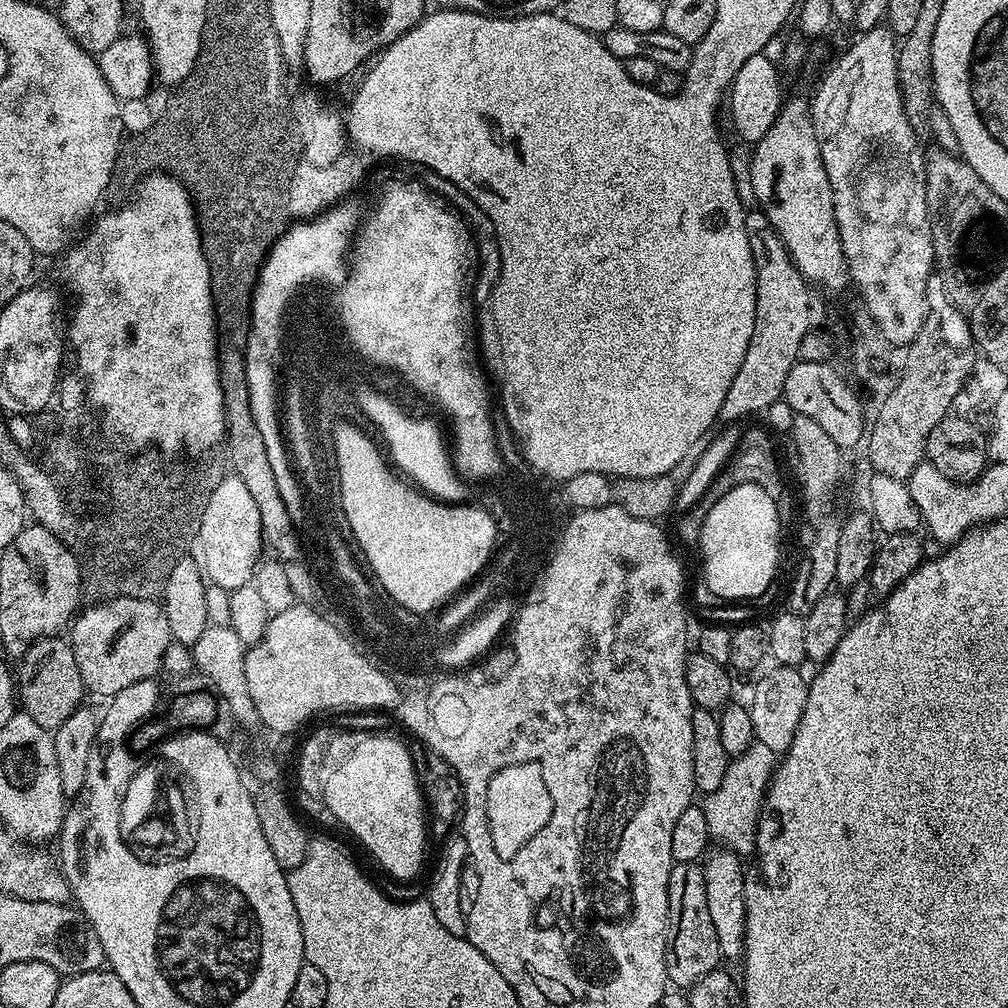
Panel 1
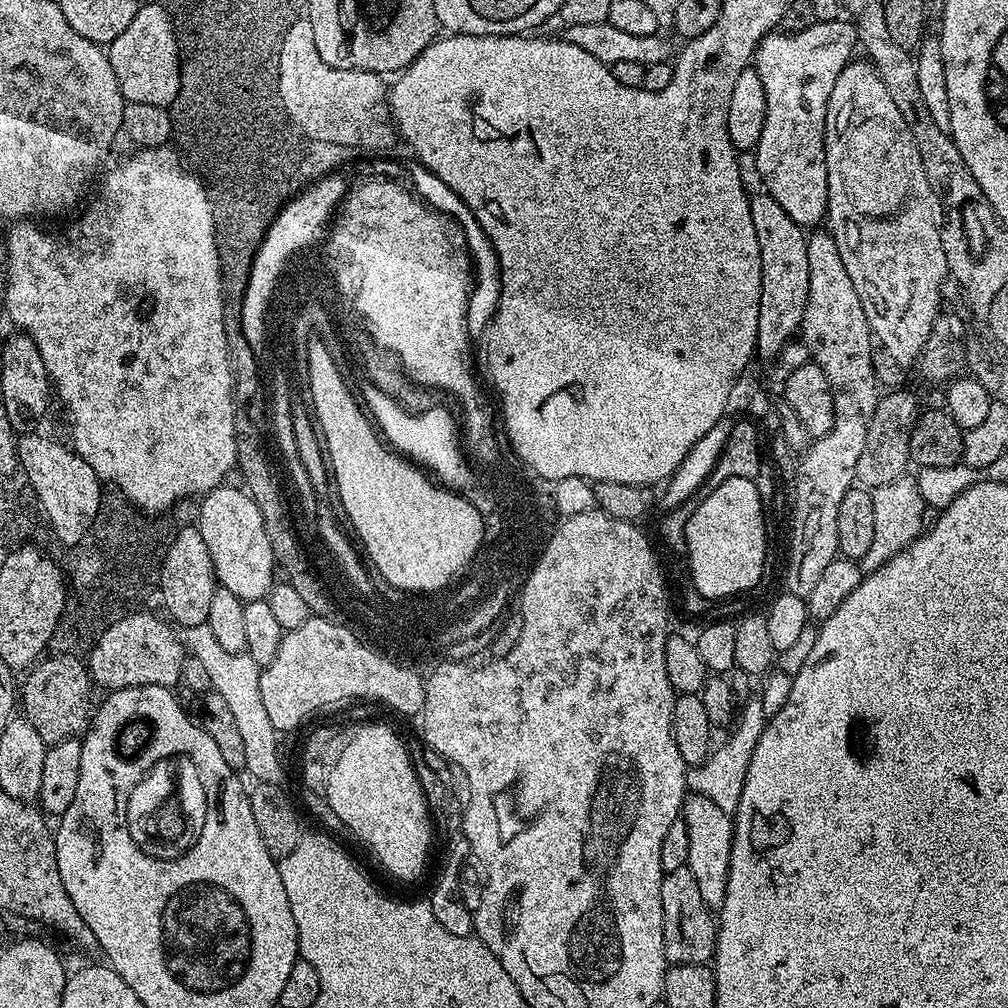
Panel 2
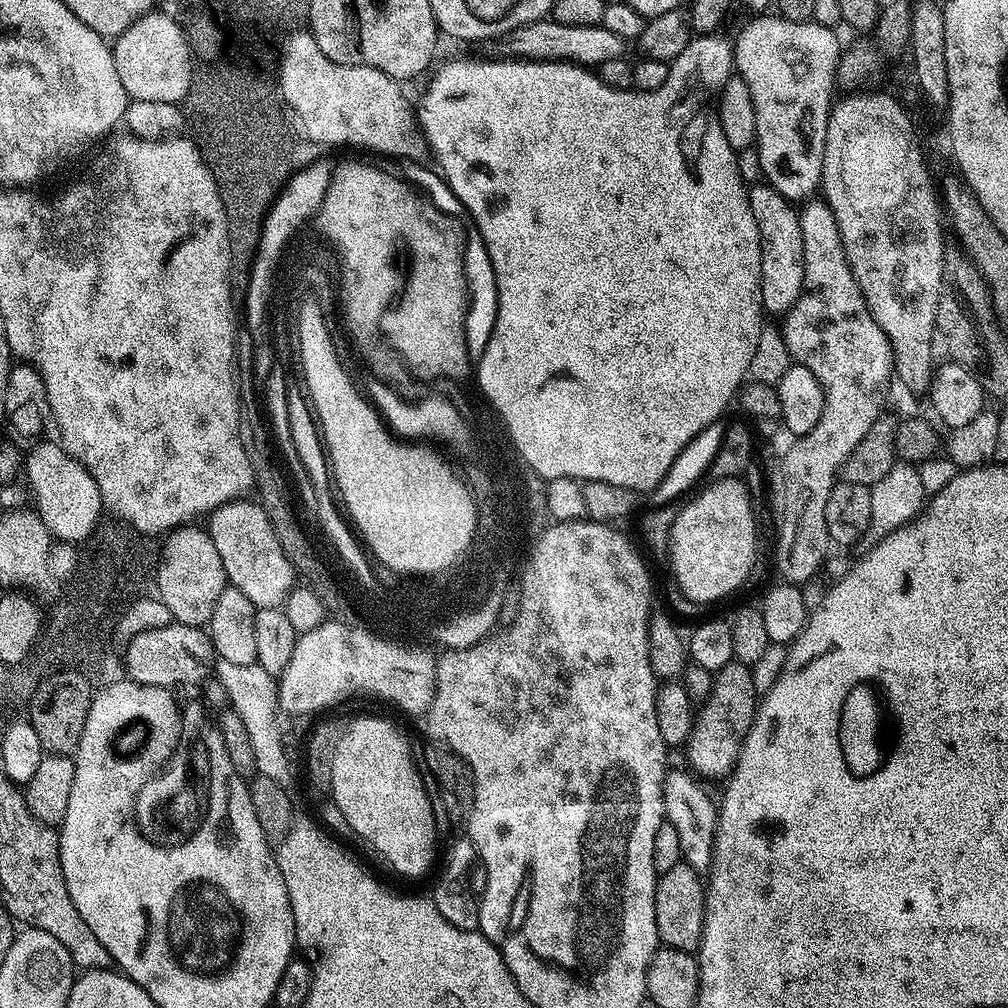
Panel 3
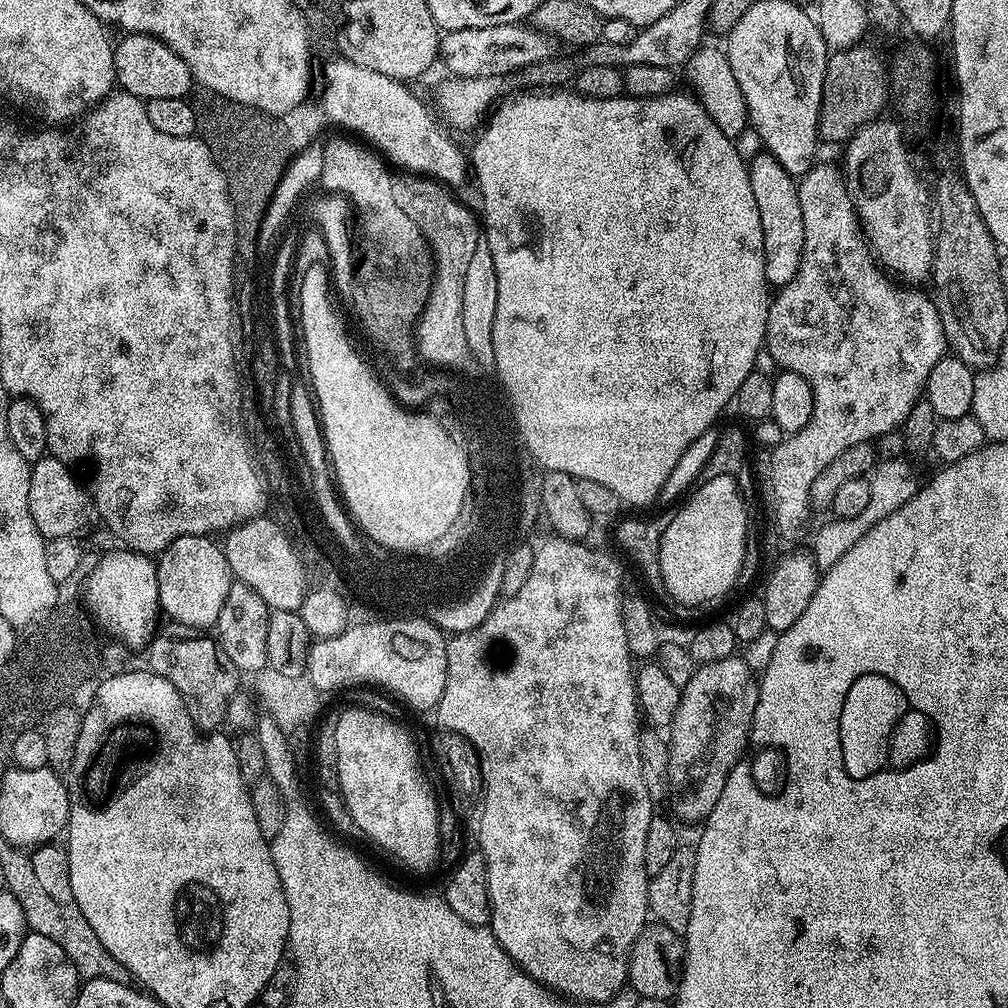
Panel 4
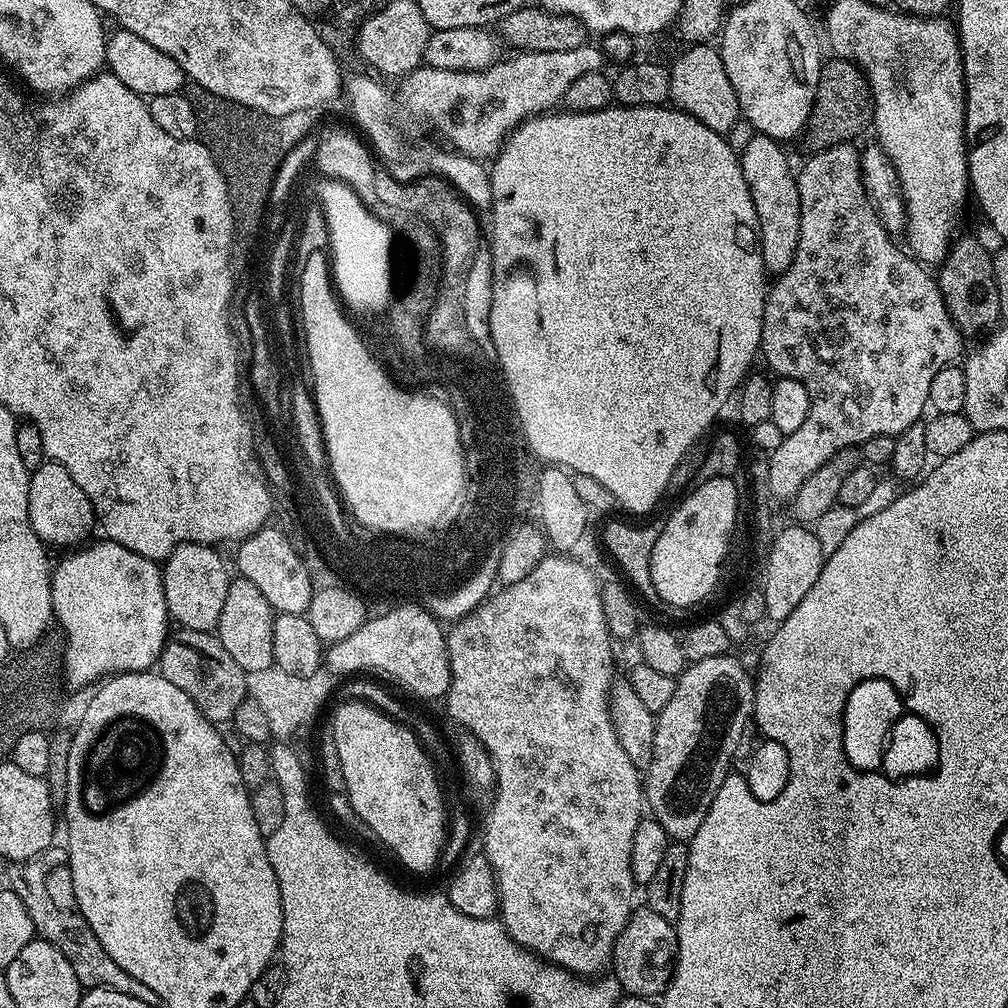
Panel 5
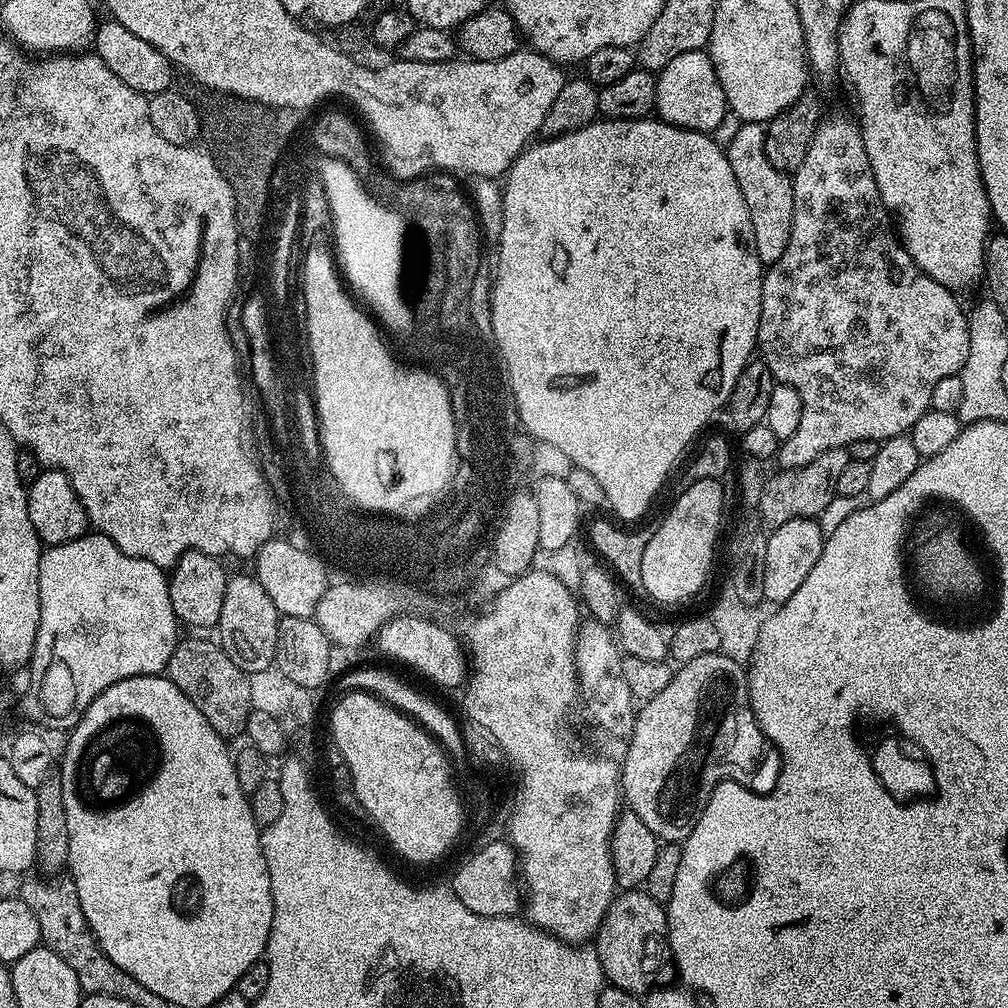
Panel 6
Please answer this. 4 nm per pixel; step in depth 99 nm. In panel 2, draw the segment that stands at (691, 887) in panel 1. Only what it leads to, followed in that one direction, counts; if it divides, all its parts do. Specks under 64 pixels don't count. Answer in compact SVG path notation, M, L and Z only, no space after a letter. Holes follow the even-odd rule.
M687 866L665 872L662 878L662 914L664 959L669 965L708 964L715 957L717 921L710 907L702 900L698 881Z

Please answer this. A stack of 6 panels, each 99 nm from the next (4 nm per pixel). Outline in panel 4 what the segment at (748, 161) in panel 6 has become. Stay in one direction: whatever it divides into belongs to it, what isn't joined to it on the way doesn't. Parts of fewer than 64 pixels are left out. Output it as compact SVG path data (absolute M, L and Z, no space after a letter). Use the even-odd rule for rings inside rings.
M767 154L751 161L748 173L750 186L754 189L754 202L758 202L758 218L762 218L766 278L773 289L779 290L792 281L794 274L798 274L798 266L802 262L804 223L800 190L794 177Z

